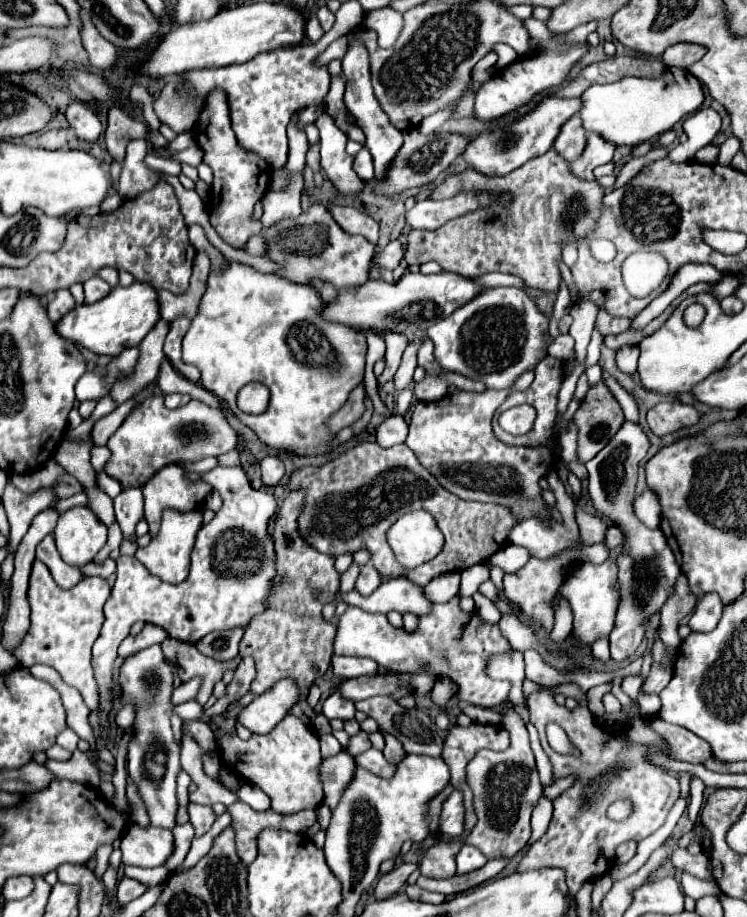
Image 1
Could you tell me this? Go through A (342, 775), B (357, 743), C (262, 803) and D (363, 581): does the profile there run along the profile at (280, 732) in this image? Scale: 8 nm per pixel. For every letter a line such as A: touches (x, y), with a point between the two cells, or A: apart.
A: touches (320, 781)
B: apart
C: touches (261, 790)
D: apart

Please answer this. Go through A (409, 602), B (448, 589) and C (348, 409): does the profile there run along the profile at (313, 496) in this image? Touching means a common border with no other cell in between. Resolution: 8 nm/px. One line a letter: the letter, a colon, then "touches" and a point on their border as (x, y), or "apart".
A: touches (410, 579)
B: touches (439, 575)
C: apart

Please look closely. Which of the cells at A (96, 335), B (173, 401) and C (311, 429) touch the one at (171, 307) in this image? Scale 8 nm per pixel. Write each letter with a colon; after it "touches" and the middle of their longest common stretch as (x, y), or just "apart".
A: touches (157, 303)
B: apart
C: touches (203, 295)

